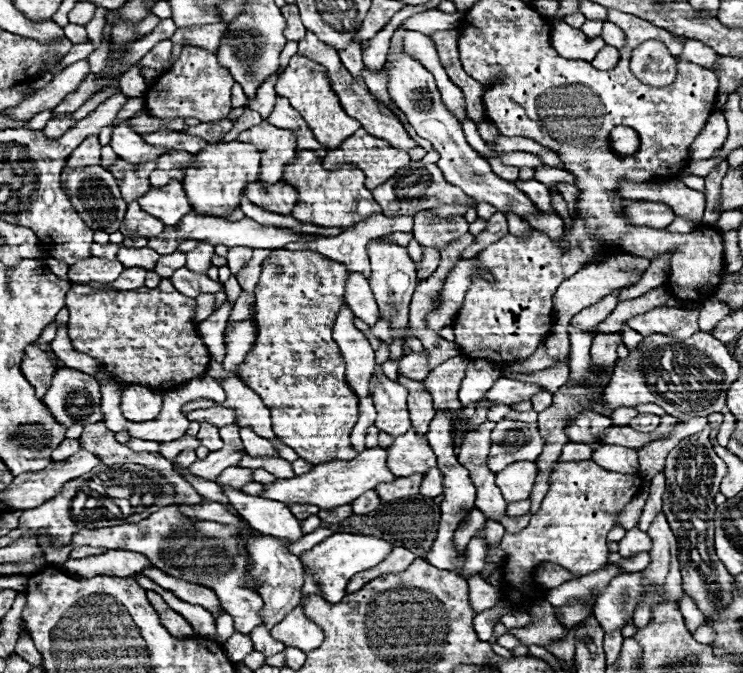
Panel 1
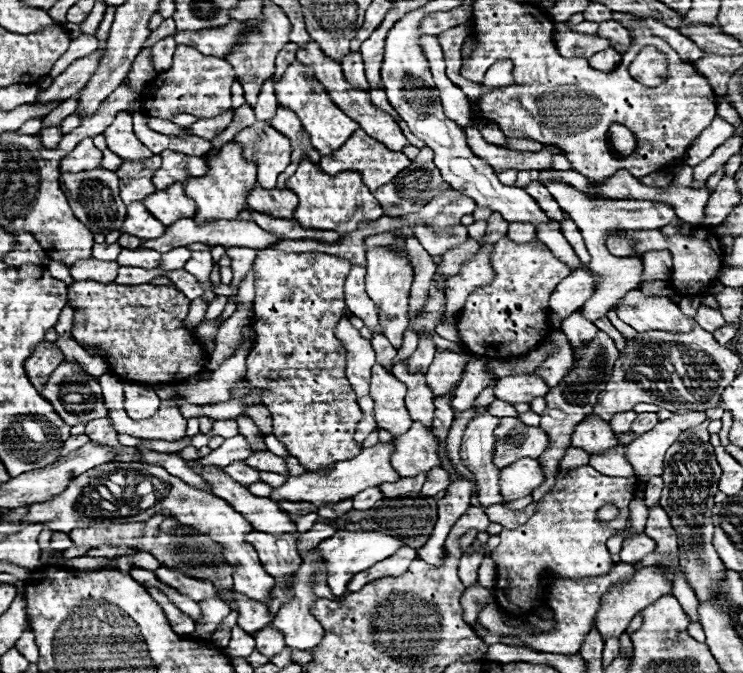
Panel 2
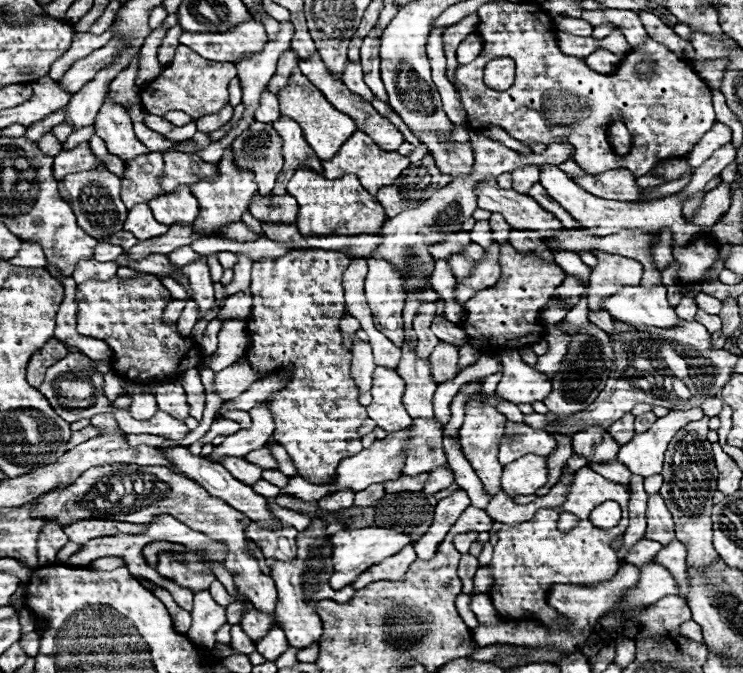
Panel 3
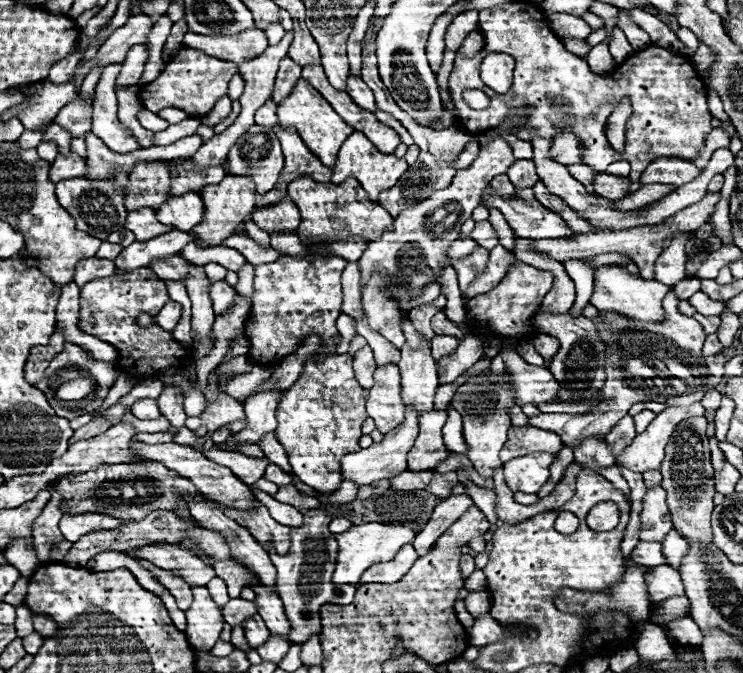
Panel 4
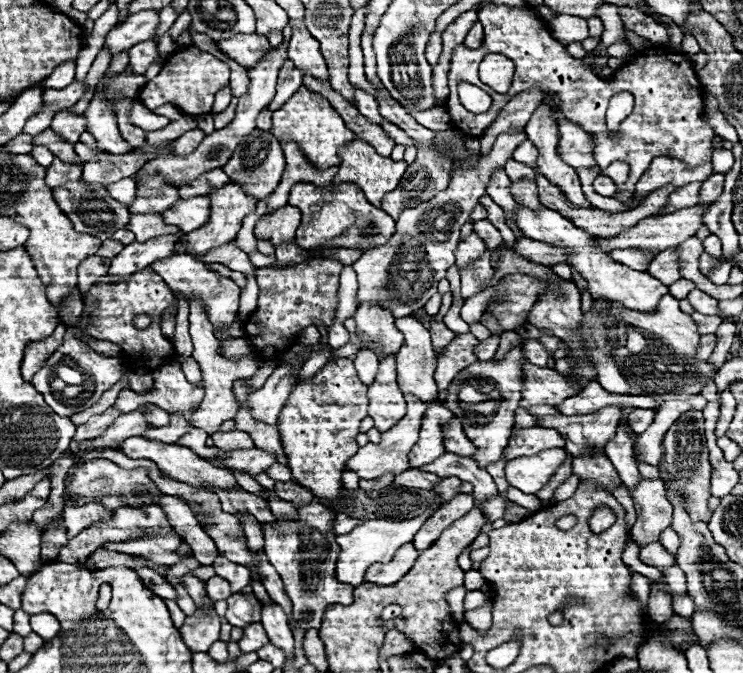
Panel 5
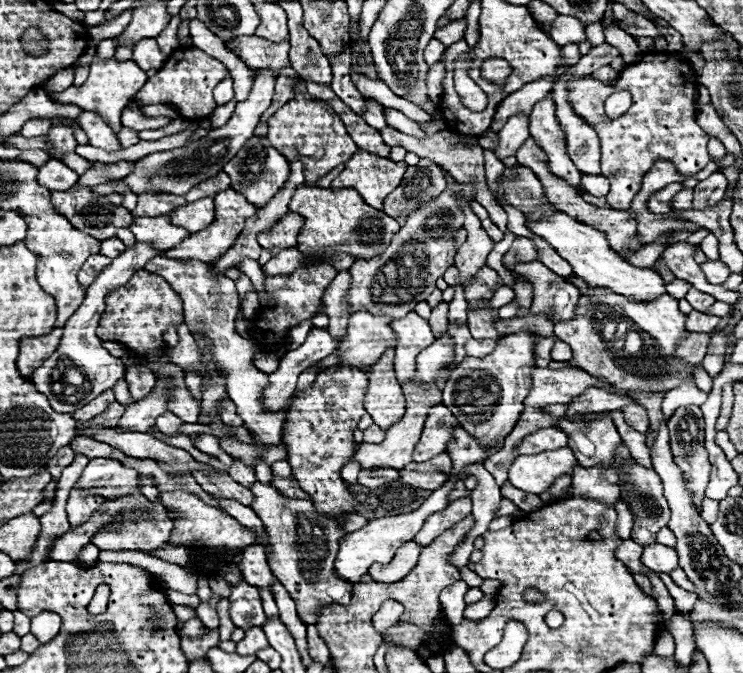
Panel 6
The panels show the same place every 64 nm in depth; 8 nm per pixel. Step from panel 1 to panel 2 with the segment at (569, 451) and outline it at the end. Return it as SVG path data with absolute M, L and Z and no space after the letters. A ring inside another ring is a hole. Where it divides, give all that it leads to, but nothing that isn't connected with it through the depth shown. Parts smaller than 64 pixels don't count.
M582 452L582 454L566 454L562 460L560 460L560 468L562 470L570 470L570 468L578 468L580 464L588 464L590 460L590 454Z

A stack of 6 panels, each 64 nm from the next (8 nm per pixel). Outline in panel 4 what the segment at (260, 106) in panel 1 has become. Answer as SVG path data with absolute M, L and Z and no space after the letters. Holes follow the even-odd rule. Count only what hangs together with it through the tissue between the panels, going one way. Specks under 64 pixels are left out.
M268 100L258 112L256 112L256 124L260 126L274 126L278 120L276 120L276 104L272 100Z

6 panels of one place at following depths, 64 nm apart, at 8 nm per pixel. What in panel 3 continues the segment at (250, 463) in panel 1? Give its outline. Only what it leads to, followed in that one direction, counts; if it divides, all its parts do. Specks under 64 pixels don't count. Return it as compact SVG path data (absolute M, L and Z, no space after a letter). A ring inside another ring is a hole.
M266 446L248 452L246 460L248 460L248 462L254 462L254 464L258 464L258 466L262 466L264 470L268 470L268 468L276 468L276 460L272 458L272 454L270 454L270 450L268 450Z

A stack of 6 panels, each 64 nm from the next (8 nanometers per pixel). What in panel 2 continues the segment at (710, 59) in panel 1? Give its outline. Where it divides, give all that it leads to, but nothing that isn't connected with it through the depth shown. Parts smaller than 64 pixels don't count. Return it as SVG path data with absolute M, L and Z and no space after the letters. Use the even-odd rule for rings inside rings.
M648 16L644 18L644 22L652 30L652 34L660 36L662 40L668 40L668 44L680 54L680 58L684 62L696 62L696 60L704 58L704 52L692 40L688 40L686 36L682 36L676 28L668 28L668 26L660 24L656 18L648 18Z

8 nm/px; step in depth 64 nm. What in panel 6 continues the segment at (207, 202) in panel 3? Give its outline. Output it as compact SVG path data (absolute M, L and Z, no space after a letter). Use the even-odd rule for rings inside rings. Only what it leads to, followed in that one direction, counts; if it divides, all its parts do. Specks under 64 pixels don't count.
M232 188L216 194L214 196L214 206L216 206L216 220L214 220L214 224L210 224L204 232L196 232L188 240L182 240L176 248L164 252L166 258L200 260L200 262L206 262L206 264L214 264L214 260L218 260L220 256L224 256L232 248L232 244L240 236L240 230L244 228L246 218L256 214L256 208L252 204L248 204L248 200L244 200L244 196L240 196Z

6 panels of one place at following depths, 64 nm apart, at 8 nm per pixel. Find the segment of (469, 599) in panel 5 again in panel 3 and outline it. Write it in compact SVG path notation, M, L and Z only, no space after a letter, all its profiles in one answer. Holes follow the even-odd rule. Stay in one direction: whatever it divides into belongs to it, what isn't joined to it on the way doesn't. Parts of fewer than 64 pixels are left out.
M474 594L472 596L472 612L476 614L480 624L502 624L502 620L494 612L494 606L492 606L488 594Z

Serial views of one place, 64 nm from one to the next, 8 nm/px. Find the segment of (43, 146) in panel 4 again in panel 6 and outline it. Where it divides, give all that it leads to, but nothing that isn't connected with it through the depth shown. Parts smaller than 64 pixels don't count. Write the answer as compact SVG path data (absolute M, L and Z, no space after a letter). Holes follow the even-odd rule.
M26 150L26 152L22 152L16 160L24 160L24 162L28 162L28 164L42 166L42 164L46 164L46 162L50 160L50 156L48 156L44 150Z

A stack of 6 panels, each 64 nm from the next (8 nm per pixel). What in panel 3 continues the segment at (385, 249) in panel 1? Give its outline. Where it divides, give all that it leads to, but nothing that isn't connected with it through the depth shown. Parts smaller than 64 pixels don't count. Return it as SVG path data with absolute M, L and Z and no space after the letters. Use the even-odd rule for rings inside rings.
M368 258L366 300L372 310L374 324L396 346L404 342L402 308L404 308L404 276L386 260Z

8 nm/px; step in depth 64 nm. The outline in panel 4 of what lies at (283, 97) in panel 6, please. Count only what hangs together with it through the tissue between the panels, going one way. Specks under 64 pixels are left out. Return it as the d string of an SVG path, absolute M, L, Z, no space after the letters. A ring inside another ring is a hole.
M284 58L280 62L280 70L278 70L278 76L276 76L276 84L274 84L274 92L272 92L272 98L276 100L276 104L280 102L282 96L290 94L292 86L296 86L300 80L300 68L296 62L292 62L290 58Z

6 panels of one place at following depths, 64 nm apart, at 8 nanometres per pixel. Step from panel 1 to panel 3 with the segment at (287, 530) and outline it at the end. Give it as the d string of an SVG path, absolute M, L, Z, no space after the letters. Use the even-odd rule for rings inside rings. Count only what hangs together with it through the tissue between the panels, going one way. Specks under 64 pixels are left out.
M172 446L172 448L158 448L158 452L162 452L184 476L188 476L190 480L198 482L210 496L216 496L218 500L224 500L226 504L230 504L232 508L244 512L250 520L256 520L258 524L264 524L264 526L270 526L270 528L280 528L284 524L280 524L268 510L268 504L266 504L266 498L264 496L256 496L256 492L252 492L250 486L238 482L236 478L232 478L232 474L218 462L210 462L208 458L204 456L196 456L192 454L188 448L184 446Z

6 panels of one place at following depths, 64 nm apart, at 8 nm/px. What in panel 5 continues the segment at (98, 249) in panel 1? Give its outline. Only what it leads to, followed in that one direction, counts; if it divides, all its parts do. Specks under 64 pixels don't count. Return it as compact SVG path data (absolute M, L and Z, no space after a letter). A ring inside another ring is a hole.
M104 240L102 242L102 246L100 246L100 250L98 250L98 256L102 256L102 258L114 258L114 256L118 256L120 254L120 250L124 248L124 244L122 242L118 242L118 240Z

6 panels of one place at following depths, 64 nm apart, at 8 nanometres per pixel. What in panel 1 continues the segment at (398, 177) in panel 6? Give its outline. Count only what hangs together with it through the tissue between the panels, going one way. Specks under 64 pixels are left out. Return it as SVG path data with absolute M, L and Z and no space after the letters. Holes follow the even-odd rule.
M360 128L358 132L354 132L348 140L344 140L344 144L340 144L340 146L334 148L334 150L330 150L330 152L322 158L322 164L324 164L326 170L336 170L338 166L344 166L344 164L354 164L356 168L360 168L360 170L366 174L366 188L368 188L368 190L384 184L384 180L392 178L400 168L408 166L408 162L410 162L408 152L390 148L384 140L376 140L376 138L370 136L364 128Z

